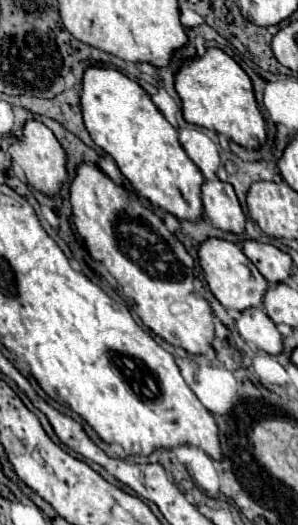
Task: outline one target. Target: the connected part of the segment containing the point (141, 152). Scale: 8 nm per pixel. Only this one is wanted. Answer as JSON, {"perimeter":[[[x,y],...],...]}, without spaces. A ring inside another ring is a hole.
{"perimeter":[[[90,67],[82,79],[82,115],[92,141],[116,161],[138,195],[180,221],[202,217],[200,187],[206,181],[178,141],[178,131],[156,109],[150,95],[112,67]]]}

